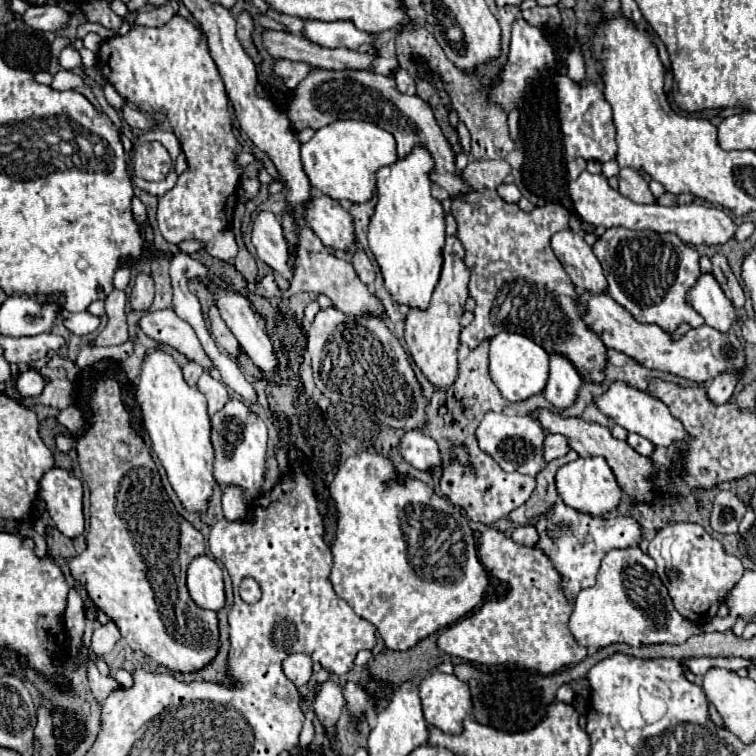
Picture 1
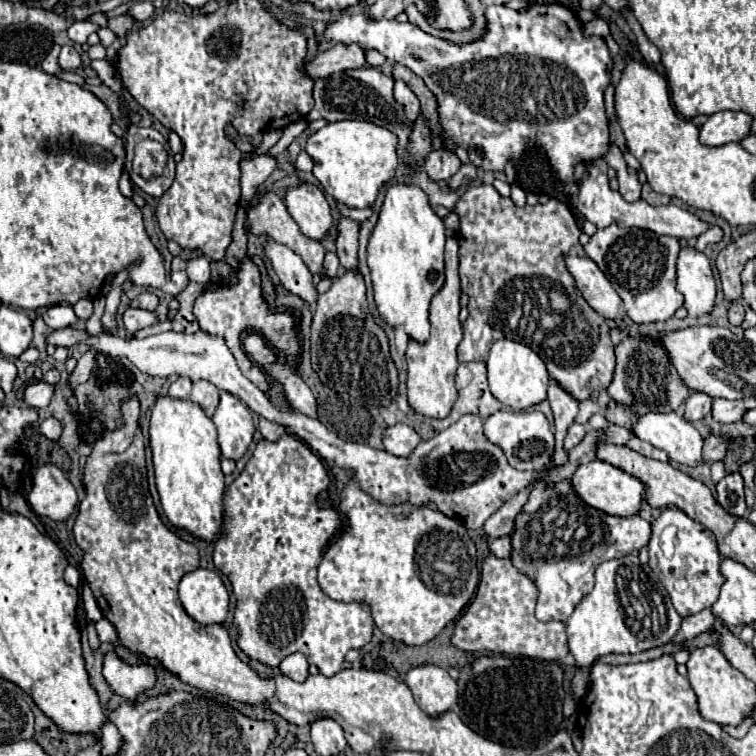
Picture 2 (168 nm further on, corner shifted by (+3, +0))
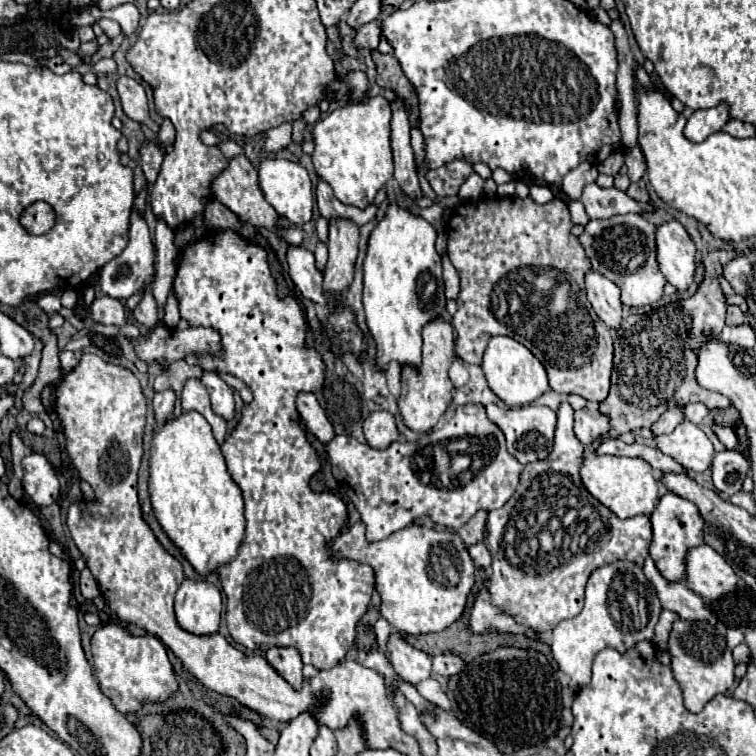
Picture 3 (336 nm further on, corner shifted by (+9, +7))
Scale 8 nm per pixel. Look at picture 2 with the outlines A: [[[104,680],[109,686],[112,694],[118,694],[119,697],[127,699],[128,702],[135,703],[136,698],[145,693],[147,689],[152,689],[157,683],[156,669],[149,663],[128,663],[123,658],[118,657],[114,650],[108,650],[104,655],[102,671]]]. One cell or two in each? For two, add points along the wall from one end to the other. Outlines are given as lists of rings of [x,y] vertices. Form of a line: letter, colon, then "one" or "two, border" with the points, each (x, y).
A: one

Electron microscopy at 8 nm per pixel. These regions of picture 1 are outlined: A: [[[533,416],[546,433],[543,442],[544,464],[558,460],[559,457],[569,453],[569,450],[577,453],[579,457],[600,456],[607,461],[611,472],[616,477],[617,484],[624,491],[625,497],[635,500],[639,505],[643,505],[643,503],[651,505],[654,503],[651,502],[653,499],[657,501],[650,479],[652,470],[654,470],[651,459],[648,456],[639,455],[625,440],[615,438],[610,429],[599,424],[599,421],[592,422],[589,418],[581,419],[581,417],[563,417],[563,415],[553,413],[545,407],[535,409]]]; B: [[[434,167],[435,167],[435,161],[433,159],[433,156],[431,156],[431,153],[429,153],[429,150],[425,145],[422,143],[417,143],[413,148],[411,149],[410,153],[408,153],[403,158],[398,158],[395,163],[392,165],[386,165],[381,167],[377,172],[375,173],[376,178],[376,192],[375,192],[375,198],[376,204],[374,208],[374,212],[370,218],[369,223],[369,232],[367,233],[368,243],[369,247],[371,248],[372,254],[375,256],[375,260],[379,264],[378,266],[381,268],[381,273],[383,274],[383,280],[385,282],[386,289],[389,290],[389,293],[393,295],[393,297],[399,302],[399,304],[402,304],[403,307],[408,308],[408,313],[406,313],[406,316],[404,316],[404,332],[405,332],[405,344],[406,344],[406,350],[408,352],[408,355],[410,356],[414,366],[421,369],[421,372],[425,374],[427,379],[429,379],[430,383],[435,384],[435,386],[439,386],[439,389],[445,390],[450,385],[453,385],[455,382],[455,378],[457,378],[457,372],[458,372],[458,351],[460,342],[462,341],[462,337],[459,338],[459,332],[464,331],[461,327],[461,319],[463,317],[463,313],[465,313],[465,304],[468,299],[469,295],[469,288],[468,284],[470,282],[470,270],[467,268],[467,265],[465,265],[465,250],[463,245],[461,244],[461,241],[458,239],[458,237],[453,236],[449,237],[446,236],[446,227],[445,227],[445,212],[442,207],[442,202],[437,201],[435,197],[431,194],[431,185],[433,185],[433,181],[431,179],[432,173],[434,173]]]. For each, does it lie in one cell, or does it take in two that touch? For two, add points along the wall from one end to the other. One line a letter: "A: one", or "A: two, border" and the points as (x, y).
A: two, border (546, 434), (558, 433), (563, 435), (566, 438), (566, 445), (569, 449)
B: two, border (446, 236), (439, 277), (428, 305), (425, 308), (408, 308)

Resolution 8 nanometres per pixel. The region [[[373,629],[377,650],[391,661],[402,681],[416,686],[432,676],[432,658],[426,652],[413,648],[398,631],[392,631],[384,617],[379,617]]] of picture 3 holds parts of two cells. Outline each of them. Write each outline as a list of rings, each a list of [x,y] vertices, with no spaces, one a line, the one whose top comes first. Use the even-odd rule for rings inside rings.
[[[380,616],[373,629],[376,633],[377,650],[382,652],[382,654],[384,654],[384,656],[389,659],[390,654],[389,650],[387,650],[387,639],[390,638],[390,633],[392,632],[391,626],[384,617]]]
[[[398,631],[390,633],[387,650],[389,660],[402,681],[416,686],[432,676],[432,658],[426,652],[413,648]]]

